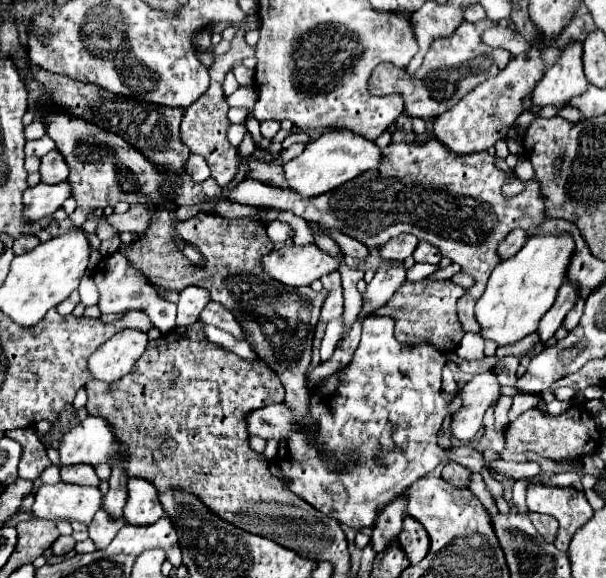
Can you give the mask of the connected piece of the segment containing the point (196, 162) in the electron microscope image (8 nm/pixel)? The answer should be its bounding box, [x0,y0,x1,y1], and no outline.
[184,154,210,183]

